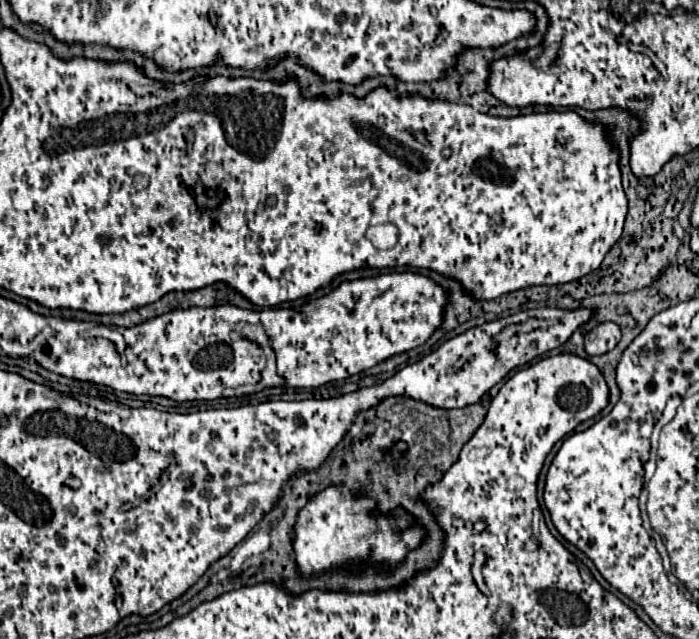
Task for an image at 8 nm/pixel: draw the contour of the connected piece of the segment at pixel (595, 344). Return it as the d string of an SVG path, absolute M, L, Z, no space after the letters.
M602 322L598 324L590 334L584 336L584 344L586 344L586 352L588 356L600 356L610 352L622 338L620 326L614 322Z

